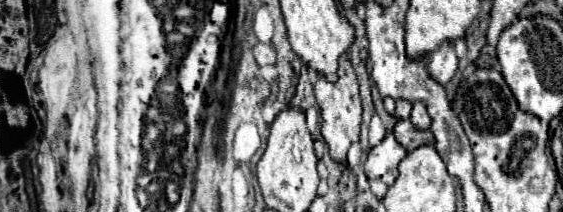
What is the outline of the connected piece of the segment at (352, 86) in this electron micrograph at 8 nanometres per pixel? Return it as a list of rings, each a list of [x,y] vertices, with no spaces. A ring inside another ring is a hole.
[[[346,56],[340,58],[340,68],[338,68],[338,82],[330,84],[322,76],[318,76],[318,82],[314,84],[316,92],[316,102],[320,106],[322,114],[322,136],[328,144],[330,156],[338,164],[346,164],[346,154],[352,142],[360,140],[360,122],[362,122],[362,98],[358,92],[358,82],[356,82],[356,72]]]

